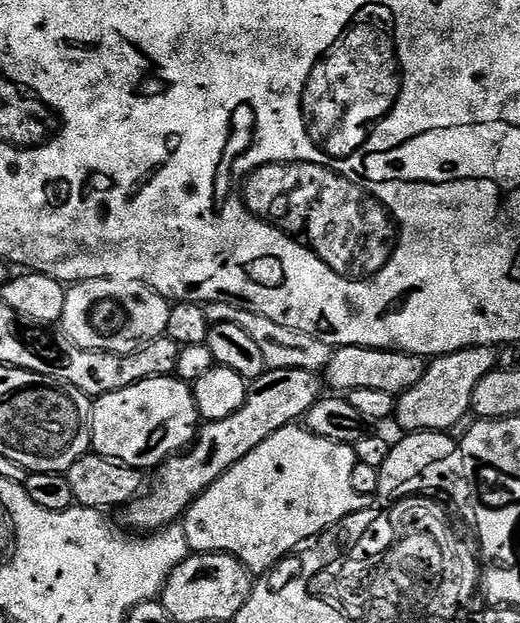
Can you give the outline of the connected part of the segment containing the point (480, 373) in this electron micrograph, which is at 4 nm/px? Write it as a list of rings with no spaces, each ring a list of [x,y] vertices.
[[[470,346],[456,354],[444,354],[424,369],[421,380],[413,384],[404,394],[398,395],[395,403],[394,421],[399,421],[403,432],[410,431],[454,431],[454,426],[471,414],[473,391],[485,380],[491,370],[496,369],[497,354],[489,346]]]

